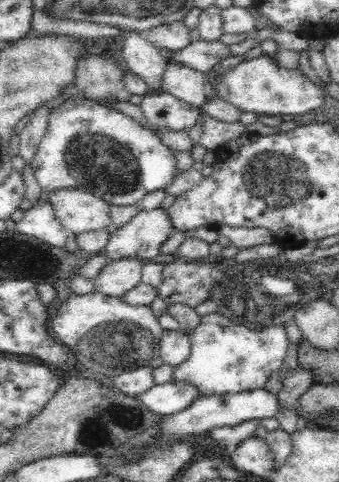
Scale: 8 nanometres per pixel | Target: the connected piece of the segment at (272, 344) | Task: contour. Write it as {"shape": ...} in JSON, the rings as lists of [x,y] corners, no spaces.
{"shape":[[[219,312],[200,316],[200,322],[194,330],[185,330],[191,344],[187,359],[178,366],[173,366],[172,381],[190,383],[198,387],[200,395],[223,395],[263,389],[271,373],[280,371],[287,355],[287,345],[290,343],[285,332],[285,324],[263,327],[261,330],[249,329],[245,325],[235,323]]]}

